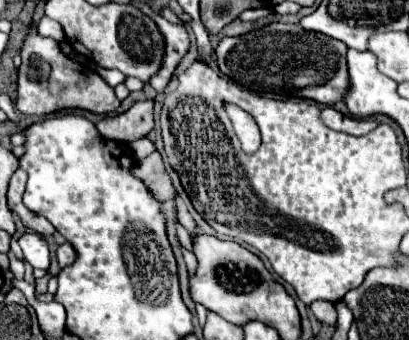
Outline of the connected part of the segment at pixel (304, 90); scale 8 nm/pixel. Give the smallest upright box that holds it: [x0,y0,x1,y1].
[216,22,348,106]

